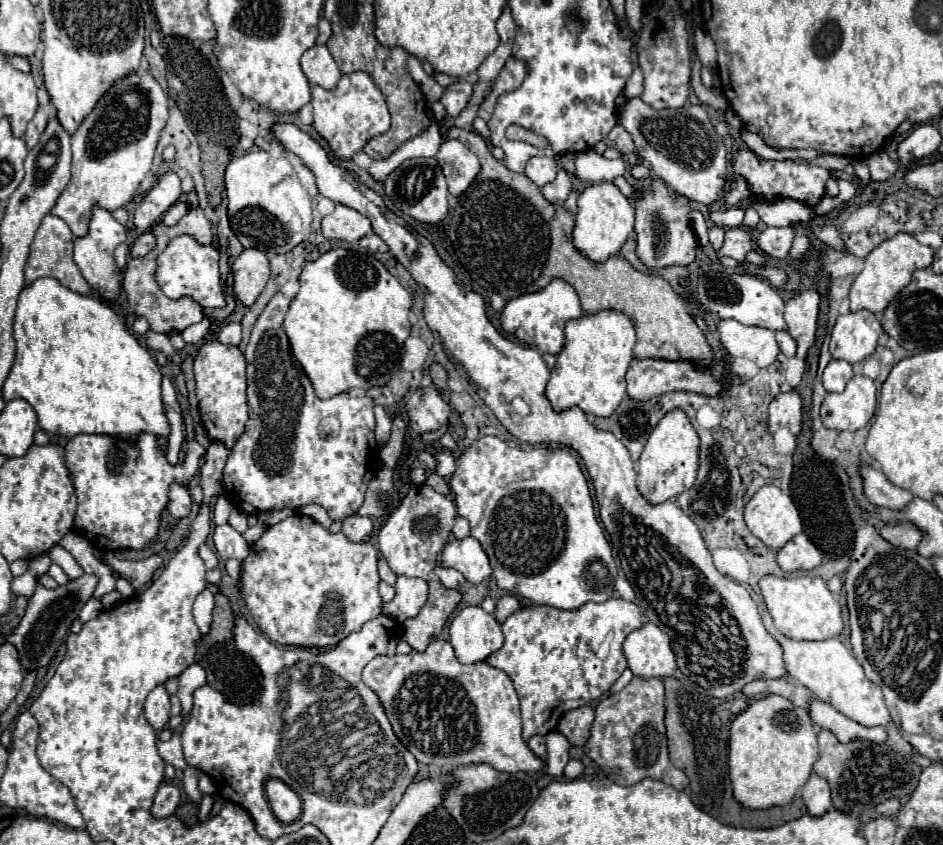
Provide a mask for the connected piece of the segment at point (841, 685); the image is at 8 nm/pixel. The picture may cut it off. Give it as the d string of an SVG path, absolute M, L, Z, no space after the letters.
M776 636L782 652L784 652L784 668L786 676L794 682L810 688L822 702L828 702L844 716L852 718L862 726L886 726L890 722L890 714L886 710L880 686L866 678L862 666L852 656L852 650L838 638L828 638L820 642L808 640L792 640L788 636Z

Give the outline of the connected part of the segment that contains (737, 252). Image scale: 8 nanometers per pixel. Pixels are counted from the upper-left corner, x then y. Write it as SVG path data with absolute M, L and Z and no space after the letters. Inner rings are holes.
M728 228L726 230L726 238L724 238L724 246L718 250L718 258L730 256L736 262L742 262L744 256L752 250L752 238L750 232L744 228Z

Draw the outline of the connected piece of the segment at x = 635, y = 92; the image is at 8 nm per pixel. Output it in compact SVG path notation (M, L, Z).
M636 48L632 50L632 62L634 62L634 72L632 72L632 76L628 78L628 82L626 82L624 87L624 94L628 99L640 97L643 92L642 72L640 72L640 68L638 68Z

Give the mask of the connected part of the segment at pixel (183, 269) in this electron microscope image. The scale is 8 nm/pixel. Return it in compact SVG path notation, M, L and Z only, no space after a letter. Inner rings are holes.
M188 234L176 236L168 242L166 250L158 256L154 278L162 288L162 292L172 300L188 296L196 300L202 308L224 308L226 282L220 276L218 260L220 260L220 252L214 244L200 244L194 236L188 236Z

